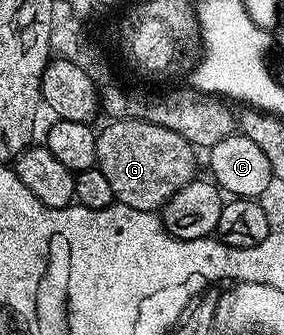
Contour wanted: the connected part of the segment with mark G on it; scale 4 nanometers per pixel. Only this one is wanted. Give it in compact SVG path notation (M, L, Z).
M121 118L108 121L106 124L108 126L103 131L101 129L98 131L95 140L97 144L95 160L99 170L105 172L109 185L113 187L116 202L125 204L129 208L155 212L196 177L196 147L185 141L170 125L158 126L152 122L144 122L142 118Z

